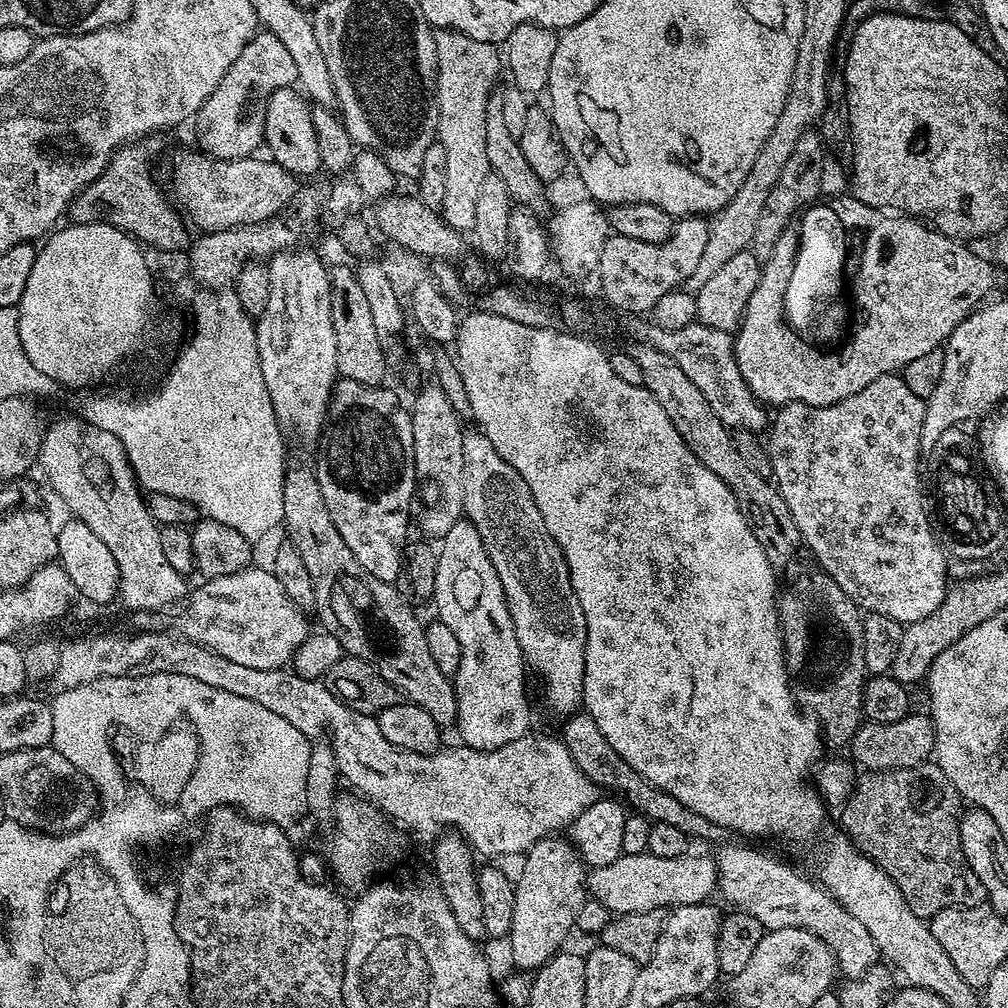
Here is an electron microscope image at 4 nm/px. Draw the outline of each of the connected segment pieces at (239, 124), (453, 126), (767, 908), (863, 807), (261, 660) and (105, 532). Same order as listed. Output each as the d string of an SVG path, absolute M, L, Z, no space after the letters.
M263 30L257 31L256 37L253 38L253 40L251 40L251 42L249 42L245 46L245 48L242 50L242 54L238 54L238 58L234 58L234 66L230 66L230 70L226 70L226 78L222 78L222 82L218 82L218 86L214 90L214 94L210 94L210 98L206 98L206 102L204 103L204 105L200 107L200 109L195 114L194 125L196 124L196 140L198 143L200 143L200 144L197 144L199 151L218 160L241 160L241 158L244 156L253 155L253 153L257 151L255 148L258 146L261 147L261 145L264 144L264 131L266 130L266 106L270 102L270 98L272 97L272 95L276 90L282 90L283 88L293 87L293 85L295 85L296 83L297 83L297 78L296 78L296 67L294 66L294 58L290 58L290 53L289 51L286 50L286 46L282 46L282 42L278 42L278 38L274 38L274 34L270 34L269 32L266 32Z
M436 32L436 135L442 150L446 150L446 194L439 213L445 223L461 234L474 226L478 197L492 171L490 158L486 158L486 108L497 87L500 68L502 72L502 56L496 52L499 52L497 45L478 42L478 38L470 38L461 32Z
M725 843L725 848L714 856L719 895L724 895L733 909L754 914L766 930L797 928L814 934L830 946L836 955L839 971L843 975L845 972L848 980L858 980L870 971L878 960L874 938L870 938L866 926L862 926L850 910L841 906L819 883L811 884L802 873L795 872L778 857L759 852L756 848L746 848L742 845L745 843L736 843L740 844Z
M925 762L913 768L903 768L902 770L865 771L857 779L856 789L852 792L852 796L839 809L841 824L839 827L861 852L865 852L877 866L886 870L886 874L890 874L890 878L898 886L898 890L902 890L902 898L906 898L910 910L914 910L914 914L930 918L947 908L973 908L985 903L986 900L982 882L978 882L978 874L974 874L974 870L970 870L970 862L966 862L966 854L962 854L962 842L958 838L958 826L962 815L960 804L962 805L962 797L956 793L956 787L950 782L950 778L946 778L946 774L942 774L942 770L934 762Z
M249 566L238 574L214 576L203 583L201 588L191 589L190 599L183 605L179 635L242 666L274 670L291 665L293 654L310 634L309 617L286 598L286 590L273 573Z
M80 414L60 416L44 429L38 464L39 467L44 467L44 476L48 479L49 486L72 511L69 513L75 519L86 522L86 526L90 526L90 530L94 530L94 534L102 538L102 543L110 549L110 554L114 554L114 562L118 562L120 575L118 596L121 601L124 599L128 610L160 614L163 613L163 608L176 603L179 605L185 599L190 584L184 581L187 580L185 573L174 570L174 566L170 566L170 562L164 557L160 537L161 525L151 516L145 493L132 471L122 442L114 434L110 434L110 430L100 430L98 426L86 422Z

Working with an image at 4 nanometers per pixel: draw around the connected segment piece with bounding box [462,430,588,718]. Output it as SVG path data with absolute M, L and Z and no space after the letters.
M468 430L464 433L464 441L462 442L462 462L464 463L464 477L462 478L462 486L464 487L464 516L474 526L474 530L478 530L478 534L482 534L482 542L486 546L486 554L490 554L490 562L494 562L494 570L498 570L498 578L502 582L502 590L506 594L506 606L510 610L510 618L514 622L514 630L518 634L518 642L520 649L524 651L525 661L537 672L538 675L544 676L544 700L548 703L548 708L552 712L557 712L560 718L567 718L577 711L584 703L584 671L586 670L586 614L582 614L582 606L578 602L578 598L572 589L572 583L568 577L568 567L566 566L566 558L562 554L562 550L558 546L558 542L550 534L550 530L546 528L546 522L542 518L542 510L538 510L538 502L534 502L534 494L530 494L530 486L526 486L526 482L522 478L522 474L518 474L518 470L514 470L514 466L510 466L510 462L506 462L506 458L502 458L502 454L498 454L498 450L494 450L494 446L490 442L490 438L486 438L484 433L479 430Z

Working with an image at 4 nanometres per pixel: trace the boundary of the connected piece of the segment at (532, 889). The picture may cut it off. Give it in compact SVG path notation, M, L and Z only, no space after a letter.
M553 834L539 840L529 848L523 857L524 869L520 877L515 877L516 893L514 894L514 922L510 926L506 943L512 951L512 960L520 970L541 968L551 956L565 947L564 939L576 928L578 910L582 910L586 899L586 864L579 852L572 846L572 841Z

